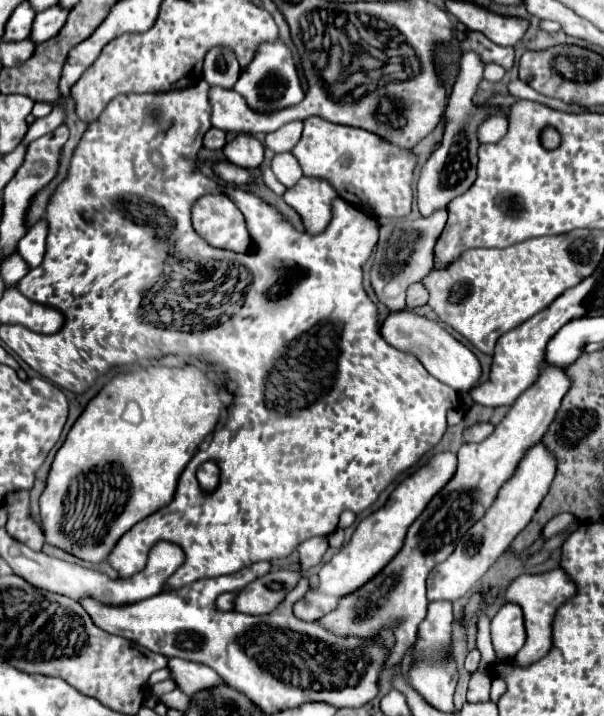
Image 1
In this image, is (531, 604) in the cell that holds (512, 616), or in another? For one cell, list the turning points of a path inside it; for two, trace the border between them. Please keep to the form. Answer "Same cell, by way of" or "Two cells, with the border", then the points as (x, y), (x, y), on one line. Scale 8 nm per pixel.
Two cells, with the border (502, 602), (515, 602), (521, 606), (524, 613), (527, 642), (522, 646), (522, 649), (512, 662)

